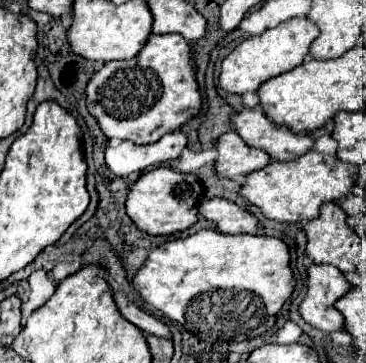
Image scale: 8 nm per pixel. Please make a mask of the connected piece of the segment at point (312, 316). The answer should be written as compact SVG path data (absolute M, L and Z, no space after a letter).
M312 265L308 269L308 293L300 303L300 315L320 331L344 331L344 317L334 303L344 297L350 287L340 269L332 265Z

